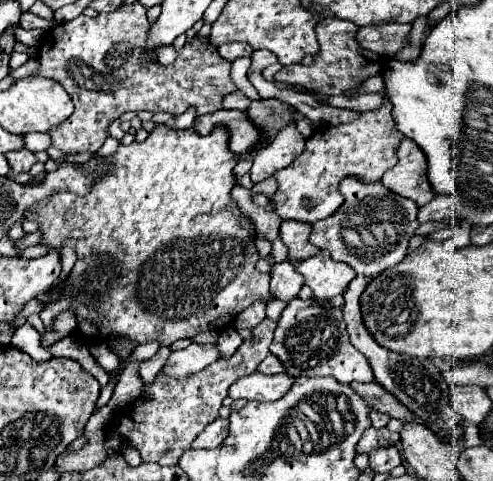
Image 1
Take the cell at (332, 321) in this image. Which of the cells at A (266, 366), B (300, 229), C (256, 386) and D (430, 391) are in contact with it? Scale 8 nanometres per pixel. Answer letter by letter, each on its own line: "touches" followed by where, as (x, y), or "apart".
A: touches (279, 360)
B: apart
C: touches (289, 375)
D: touches (356, 346)

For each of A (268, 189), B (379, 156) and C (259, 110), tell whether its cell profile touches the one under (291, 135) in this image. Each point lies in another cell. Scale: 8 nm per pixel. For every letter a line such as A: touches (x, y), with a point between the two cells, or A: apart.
A: touches (264, 179)
B: touches (293, 159)
C: touches (277, 133)

